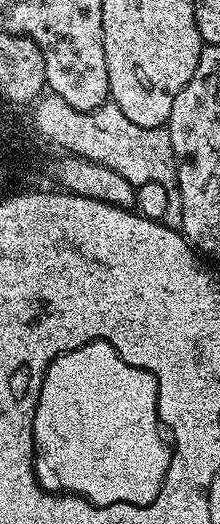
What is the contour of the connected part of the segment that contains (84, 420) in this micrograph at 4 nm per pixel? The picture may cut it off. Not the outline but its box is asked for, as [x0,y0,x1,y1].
[34,340,172,505]

